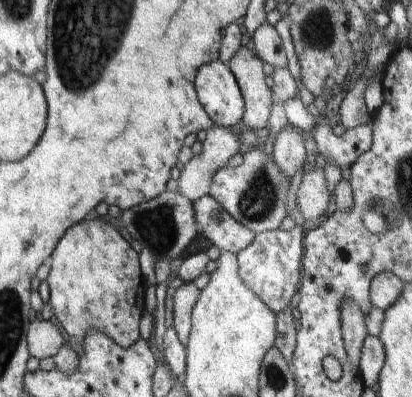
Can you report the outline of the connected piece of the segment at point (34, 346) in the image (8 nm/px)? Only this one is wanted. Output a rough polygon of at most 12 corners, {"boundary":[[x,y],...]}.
{"boundary":[[40,317],[30,323],[30,357],[55,356],[64,344],[58,328]]}

